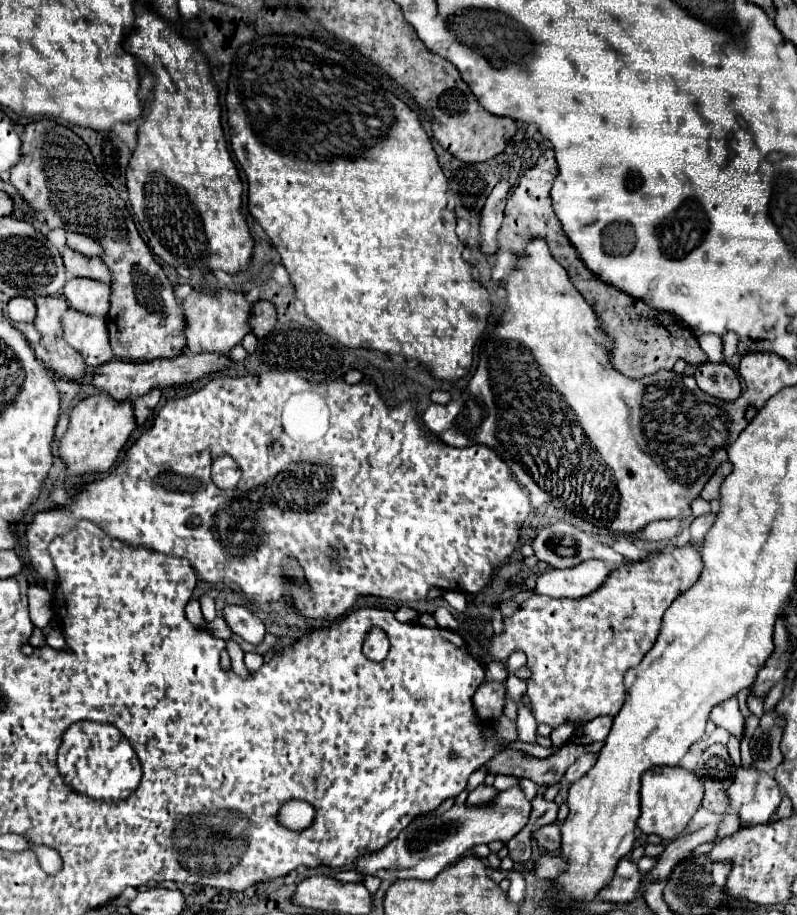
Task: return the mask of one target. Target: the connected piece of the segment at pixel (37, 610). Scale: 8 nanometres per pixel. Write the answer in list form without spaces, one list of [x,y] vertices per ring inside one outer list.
[[[32,585],[28,589],[28,601],[30,601],[30,619],[34,627],[46,629],[52,619],[52,595],[44,587]]]

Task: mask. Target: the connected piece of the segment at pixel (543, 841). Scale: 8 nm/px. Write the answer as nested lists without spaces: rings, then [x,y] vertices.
[[[556,823],[540,827],[538,831],[534,831],[534,837],[536,837],[538,845],[544,847],[546,851],[558,851],[560,849],[562,835],[560,835],[560,827]]]

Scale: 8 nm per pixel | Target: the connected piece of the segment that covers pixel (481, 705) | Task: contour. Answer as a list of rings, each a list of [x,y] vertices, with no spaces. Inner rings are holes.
[[[482,683],[474,693],[474,709],[480,719],[498,719],[506,701],[504,683]]]

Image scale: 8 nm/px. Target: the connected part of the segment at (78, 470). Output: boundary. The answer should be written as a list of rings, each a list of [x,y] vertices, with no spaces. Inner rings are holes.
[[[98,391],[82,399],[70,413],[70,425],[60,441],[60,457],[68,465],[70,475],[108,471],[116,461],[120,449],[136,429],[132,401],[116,401],[110,393]]]

